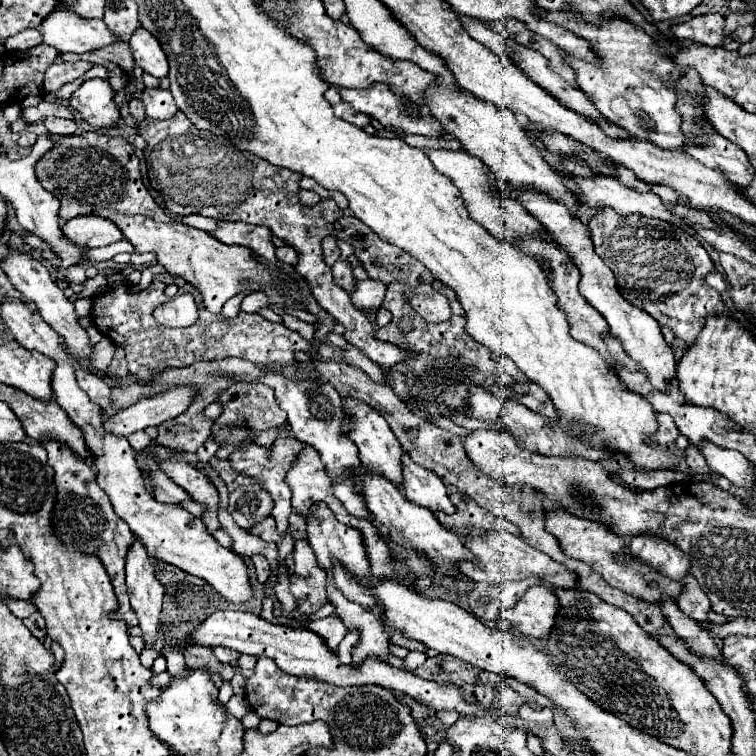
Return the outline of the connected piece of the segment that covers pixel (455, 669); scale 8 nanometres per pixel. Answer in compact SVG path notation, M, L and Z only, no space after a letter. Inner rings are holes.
M437 654L433 658L429 658L421 668L415 670L417 676L423 676L427 680L441 680L443 684L445 682L451 682L451 684L459 684L463 688L463 692L467 692L467 696L471 696L471 690L475 686L475 682L465 682L461 676L459 676L459 670L461 668L467 668L471 670L471 666L455 656L449 656L449 654Z

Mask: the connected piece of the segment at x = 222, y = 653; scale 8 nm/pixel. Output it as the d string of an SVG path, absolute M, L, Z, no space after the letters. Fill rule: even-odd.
M213 648L213 654L217 656L217 660L219 662L233 662L233 660L237 660L241 654L239 652L235 652L235 650L231 650L231 648Z

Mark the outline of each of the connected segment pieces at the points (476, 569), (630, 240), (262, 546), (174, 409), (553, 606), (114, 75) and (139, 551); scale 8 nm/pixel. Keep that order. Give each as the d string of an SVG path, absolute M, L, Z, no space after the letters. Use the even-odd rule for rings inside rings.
M497 530L483 532L483 534L467 534L463 544L473 552L475 560L461 560L457 564L457 568L461 570L461 574L465 574L467 578L471 578L475 582L503 584L509 580L523 580L529 576L537 576L537 578L543 578L545 584L549 584L553 588L575 588L577 586L575 572L569 572L563 564L555 562L541 550L535 550L533 546L529 546L515 534L497 532Z
M603 208L591 218L589 230L595 252L613 270L623 298L671 328L687 344L697 340L707 316L735 316L707 286L705 276L713 270L713 260L687 228L639 214L621 216L613 208Z
M203 468L203 472L209 476L209 480L219 488L219 524L221 528L233 538L233 550L237 554L245 554L245 556L253 556L253 554L263 554L267 556L267 560L271 562L271 570L275 572L275 542L265 542L261 538L255 538L251 532L243 532L235 522L233 518L227 514L227 488L225 484L219 480L219 476L211 470L211 468Z
M171 388L167 392L161 392L159 396L149 396L133 406L117 412L115 416L109 416L103 420L105 432L111 432L115 436L129 436L137 430L145 430L147 426L157 426L165 420L171 420L185 412L187 404L191 404L195 392L191 388Z
M539 584L529 588L513 608L503 612L503 616L517 632L533 638L543 638L553 628L557 608L559 602L553 592Z
M113 42L105 48L91 50L81 56L69 56L69 60L85 60L85 62L97 62L103 64L109 72L109 84L115 90L115 104L125 106L133 100L133 94L137 90L137 78L133 74L133 60L131 50L127 42Z
M137 540L127 552L127 592L131 598L131 608L139 618L139 628L143 630L145 646L153 646L157 640L159 612L165 588L155 576L155 564L147 556L147 550Z

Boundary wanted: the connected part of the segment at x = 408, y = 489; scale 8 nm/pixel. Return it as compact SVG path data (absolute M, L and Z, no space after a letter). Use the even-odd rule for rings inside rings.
M405 452L403 458L403 494L421 506L431 508L433 512L441 510L441 512L455 512L455 506L451 504L451 500L447 498L447 488L443 484L443 480L439 476L435 476L435 472L415 464L411 460L411 456Z

